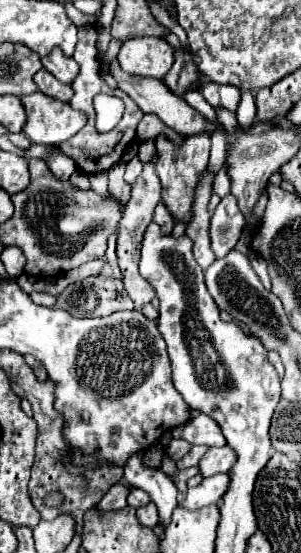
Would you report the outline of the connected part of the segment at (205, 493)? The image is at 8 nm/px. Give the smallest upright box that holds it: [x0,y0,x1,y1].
[183,474,231,510]

